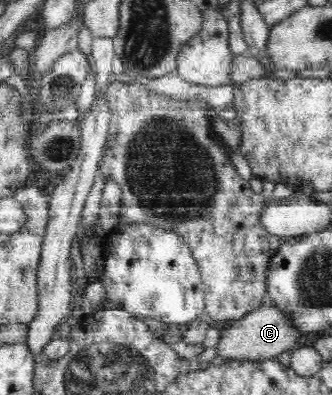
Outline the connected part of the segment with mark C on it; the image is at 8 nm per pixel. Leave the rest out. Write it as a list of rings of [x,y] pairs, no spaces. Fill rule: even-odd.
[[[261,306],[259,309],[250,312],[236,321],[233,328],[225,329],[223,336],[220,336],[218,345],[215,346],[218,354],[228,360],[269,360],[286,350],[294,350],[299,344],[301,333],[293,328],[293,321],[285,316],[279,309],[269,306]]]

